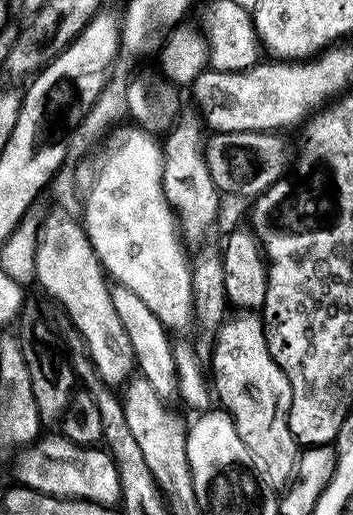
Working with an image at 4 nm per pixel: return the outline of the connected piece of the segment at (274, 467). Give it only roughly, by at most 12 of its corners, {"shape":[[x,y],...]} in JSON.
{"shape":[[261,319],[215,335],[213,395],[267,488],[285,489],[300,445],[292,386]]}

